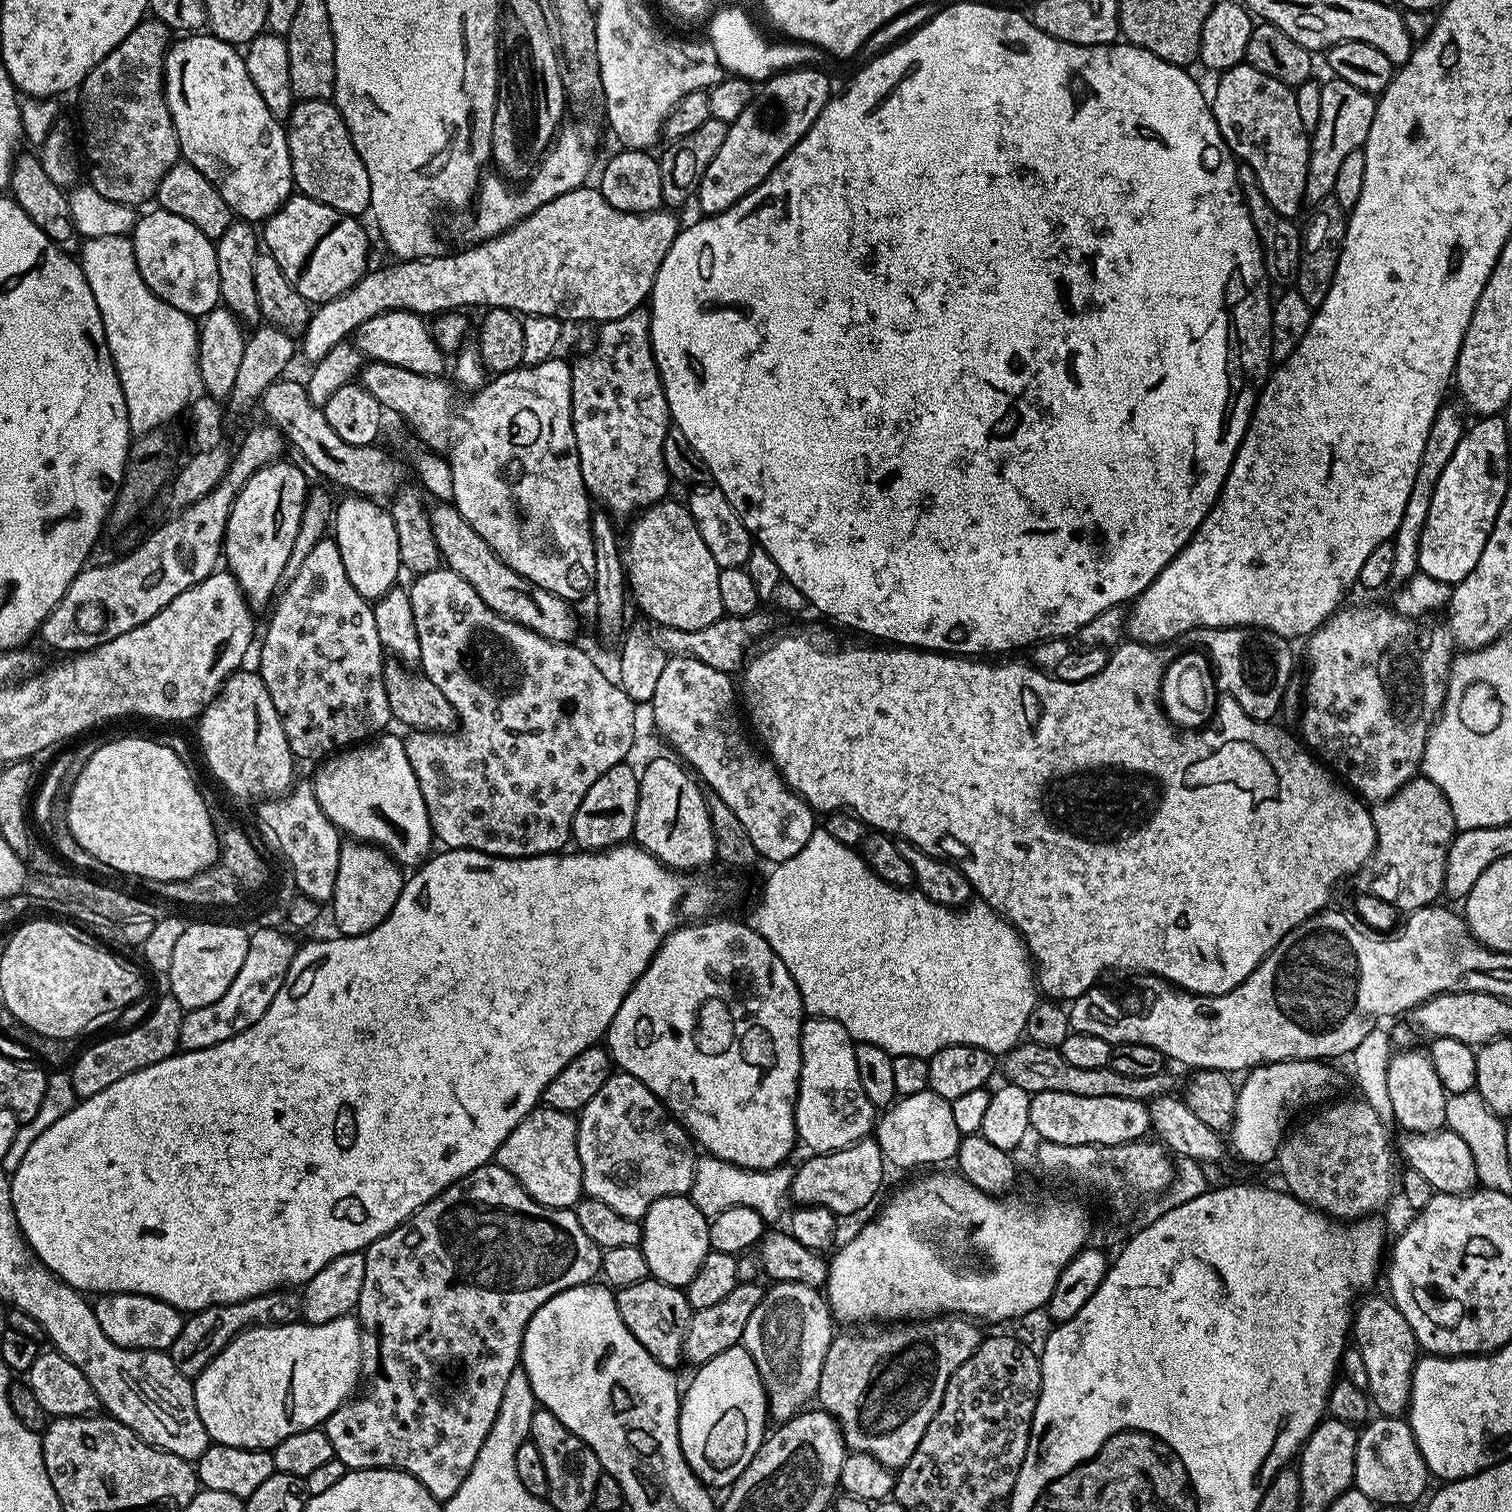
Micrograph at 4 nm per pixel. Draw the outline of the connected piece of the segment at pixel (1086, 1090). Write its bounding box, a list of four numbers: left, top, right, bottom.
[1002,1042,1177,1102]

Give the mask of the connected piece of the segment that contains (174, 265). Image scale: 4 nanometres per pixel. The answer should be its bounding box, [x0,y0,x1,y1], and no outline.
[130,206,221,318]

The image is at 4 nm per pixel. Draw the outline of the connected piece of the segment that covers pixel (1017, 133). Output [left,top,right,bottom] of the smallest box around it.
[648,4,1273,658]

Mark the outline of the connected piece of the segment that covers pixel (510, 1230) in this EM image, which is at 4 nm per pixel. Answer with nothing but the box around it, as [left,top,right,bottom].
[322,1162,601,1500]

